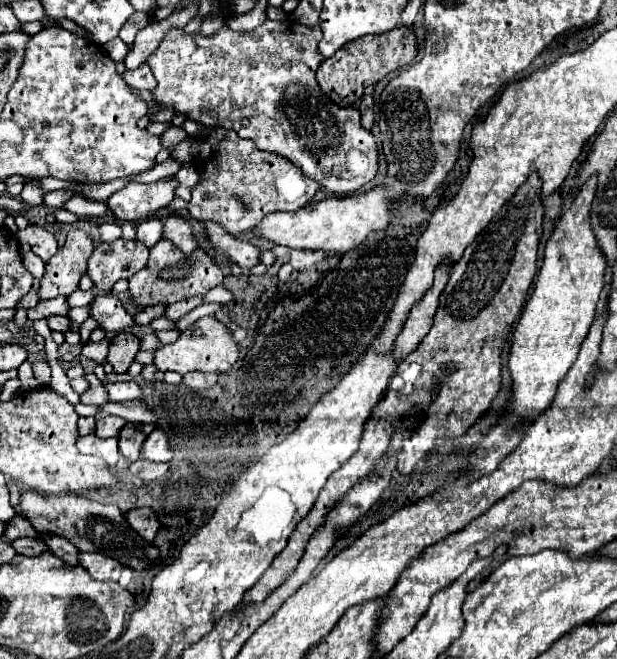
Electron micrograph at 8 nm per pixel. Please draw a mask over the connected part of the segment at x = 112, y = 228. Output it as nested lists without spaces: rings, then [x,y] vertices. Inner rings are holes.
[[[105,223],[105,225],[99,225],[99,233],[103,241],[115,241],[121,237],[121,227],[117,223]]]

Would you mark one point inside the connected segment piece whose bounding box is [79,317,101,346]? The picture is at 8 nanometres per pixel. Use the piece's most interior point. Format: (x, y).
(90, 325)

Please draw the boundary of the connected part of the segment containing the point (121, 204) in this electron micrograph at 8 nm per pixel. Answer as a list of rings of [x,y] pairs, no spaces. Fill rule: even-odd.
[[[165,177],[155,183],[129,181],[107,199],[107,205],[119,221],[143,221],[175,199],[177,185],[179,181],[175,177]]]

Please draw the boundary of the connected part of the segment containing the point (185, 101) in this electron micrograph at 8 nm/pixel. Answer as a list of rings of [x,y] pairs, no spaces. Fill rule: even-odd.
[[[267,19],[263,23],[263,41],[257,39],[257,29],[251,33],[223,29],[219,35],[185,33],[183,29],[167,31],[159,47],[145,61],[157,79],[157,89],[153,91],[155,99],[163,107],[175,105],[177,113],[185,113],[193,121],[233,129],[239,137],[253,139],[257,147],[287,157],[325,191],[335,195],[359,191],[359,187],[367,185],[377,173],[377,143],[371,131],[361,127],[359,111],[355,107],[335,107],[321,93],[315,79],[315,71],[323,61],[323,55],[319,55],[317,49],[321,39],[319,25],[309,27],[299,21]]]

